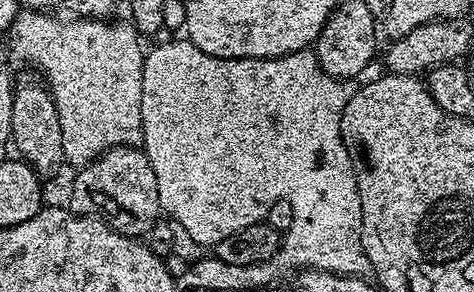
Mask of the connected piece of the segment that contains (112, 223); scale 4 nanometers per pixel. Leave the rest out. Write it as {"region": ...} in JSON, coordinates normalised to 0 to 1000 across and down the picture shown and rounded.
{"region":[[[238,503],[207,545],[194,548],[181,572],[162,589],[156,630],[148,640],[146,719],[160,736],[196,736],[222,750],[224,767],[257,805],[304,812],[321,784],[321,771],[338,760],[342,705],[338,661],[329,647],[329,592],[321,592],[321,565],[312,551],[306,514],[291,503]]]}

